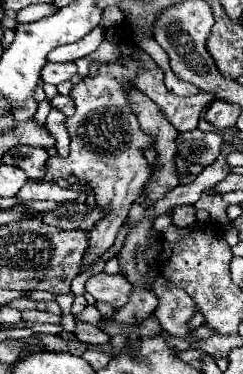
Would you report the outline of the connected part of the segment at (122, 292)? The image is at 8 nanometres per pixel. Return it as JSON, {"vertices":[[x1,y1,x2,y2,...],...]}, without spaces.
{"vertices":[[97,274,85,282,85,292,89,292,97,302,107,302,115,310,129,302,131,282,123,274]]}

